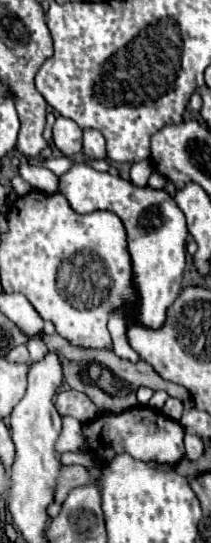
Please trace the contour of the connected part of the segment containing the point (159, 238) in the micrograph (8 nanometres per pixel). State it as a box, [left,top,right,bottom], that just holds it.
[58,163,188,329]

